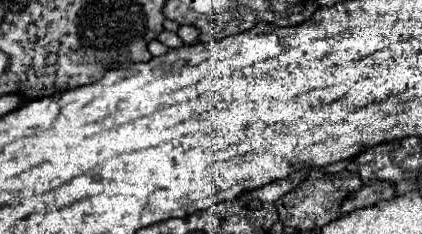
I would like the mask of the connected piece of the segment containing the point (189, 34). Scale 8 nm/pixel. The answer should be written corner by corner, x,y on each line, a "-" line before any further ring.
181,26
177,30
177,34
183,40
183,44
193,44
197,40
197,36
199,36
199,30
195,30
195,26

